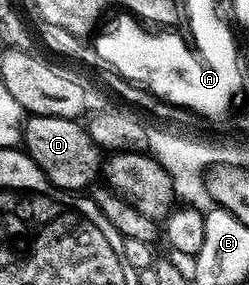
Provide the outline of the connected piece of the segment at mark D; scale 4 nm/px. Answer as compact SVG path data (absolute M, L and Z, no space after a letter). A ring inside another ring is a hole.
M29 114L22 123L22 147L27 155L40 166L45 177L54 186L60 187L64 191L80 193L85 189L91 188L97 182L98 176L102 171L101 148L97 147L96 142L88 136L87 130L74 119Z

